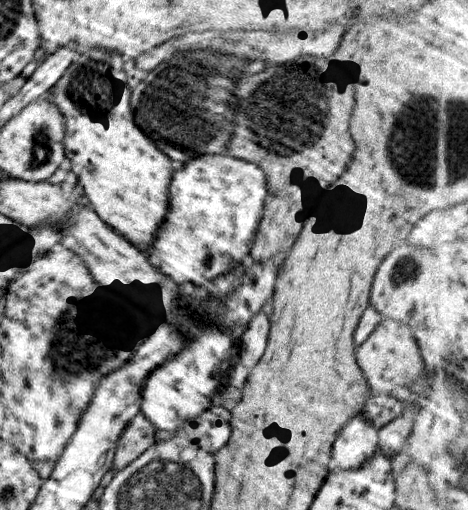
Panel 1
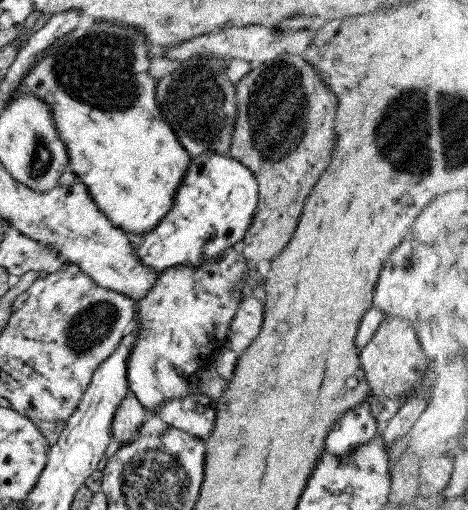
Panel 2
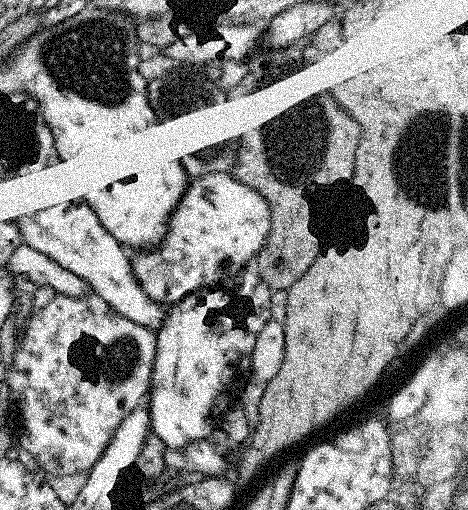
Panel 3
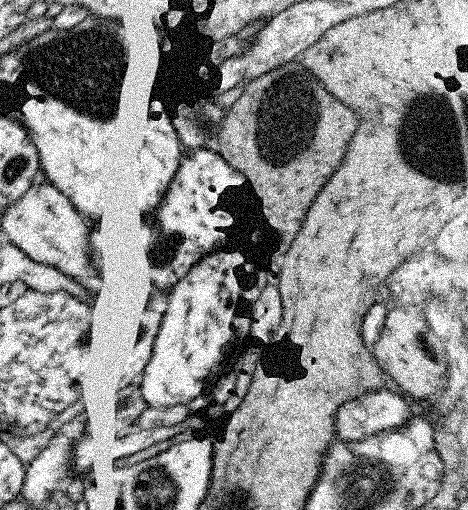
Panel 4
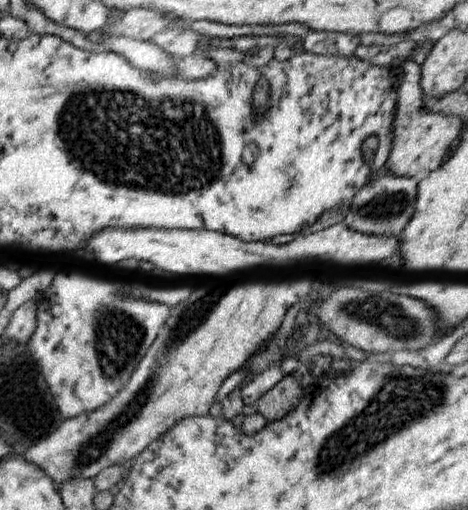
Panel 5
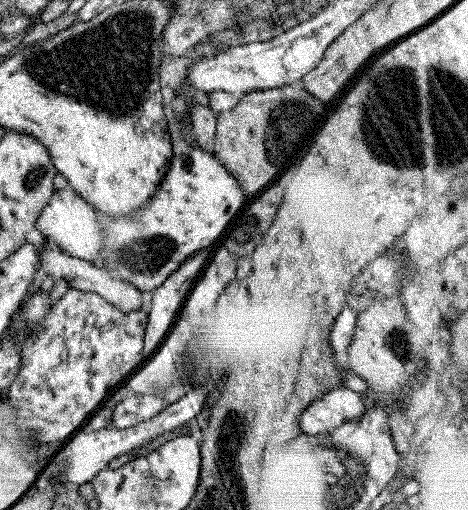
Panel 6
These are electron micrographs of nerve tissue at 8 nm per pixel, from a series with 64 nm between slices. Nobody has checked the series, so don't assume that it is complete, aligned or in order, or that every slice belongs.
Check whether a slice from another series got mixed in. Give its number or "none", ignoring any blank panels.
5

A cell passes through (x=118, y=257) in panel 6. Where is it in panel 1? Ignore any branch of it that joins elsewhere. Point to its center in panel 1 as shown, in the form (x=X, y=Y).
(x=215, y=204)

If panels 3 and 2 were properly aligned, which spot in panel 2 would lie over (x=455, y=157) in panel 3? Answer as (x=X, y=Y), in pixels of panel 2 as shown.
(x=437, y=131)

